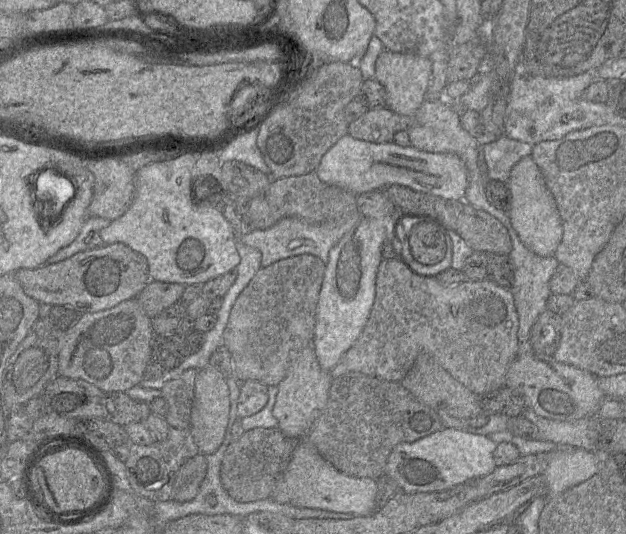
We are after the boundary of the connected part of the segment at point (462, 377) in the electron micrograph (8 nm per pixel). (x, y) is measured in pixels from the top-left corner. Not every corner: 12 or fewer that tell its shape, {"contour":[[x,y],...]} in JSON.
{"contour":[[383,259],[330,371],[400,382],[420,353],[482,397],[518,355],[513,293]]}

